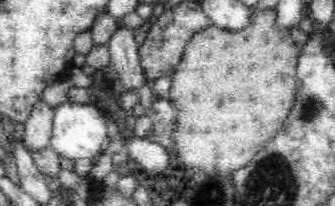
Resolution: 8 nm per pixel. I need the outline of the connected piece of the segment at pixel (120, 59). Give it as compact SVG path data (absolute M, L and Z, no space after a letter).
M116 22L116 32L106 42L110 62L118 71L120 80L128 89L139 89L145 81L144 67L140 62L139 46L136 42L134 28Z

